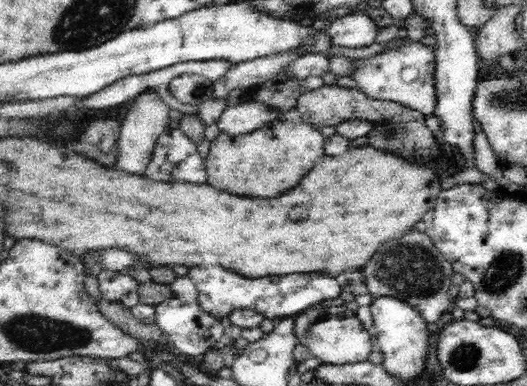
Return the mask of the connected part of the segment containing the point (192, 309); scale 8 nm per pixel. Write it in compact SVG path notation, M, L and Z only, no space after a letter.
M174 276L174 281L168 283L168 286L172 288L172 297L164 299L156 306L138 303L138 305L130 307L131 315L142 324L155 323L155 326L166 334L167 341L174 346L174 352L178 356L189 359L189 357L202 355L222 339L224 329L228 327L230 321L222 323L203 312L202 307L198 306L198 288L196 288L194 280L188 276Z

